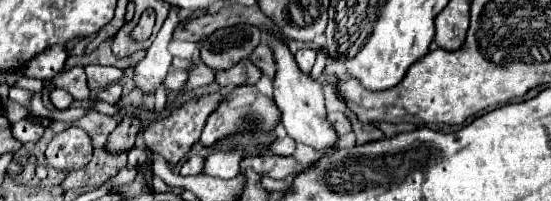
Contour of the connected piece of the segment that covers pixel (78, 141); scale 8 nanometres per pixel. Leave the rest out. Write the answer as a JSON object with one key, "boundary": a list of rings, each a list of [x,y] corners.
{"boundary":[[[73,126],[61,134],[55,134],[55,138],[47,146],[45,158],[51,168],[63,170],[63,172],[73,172],[73,170],[85,168],[91,160],[92,154],[93,146],[91,146],[87,132]]]}

